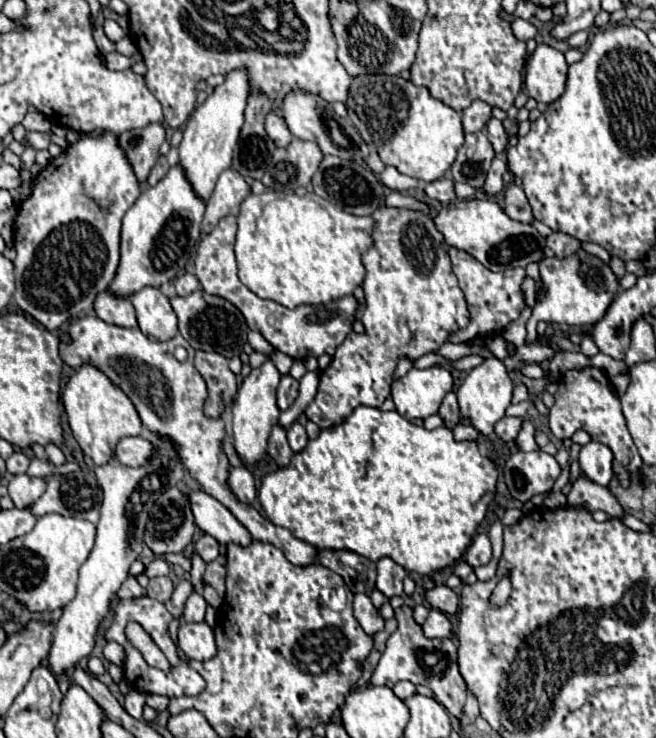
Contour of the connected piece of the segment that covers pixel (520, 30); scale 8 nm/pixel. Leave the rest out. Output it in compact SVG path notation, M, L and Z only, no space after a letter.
M516 19L516 21L512 23L512 31L514 31L514 35L516 35L520 41L528 41L528 39L532 39L532 37L536 35L536 27L534 27L532 23L524 21L524 19Z

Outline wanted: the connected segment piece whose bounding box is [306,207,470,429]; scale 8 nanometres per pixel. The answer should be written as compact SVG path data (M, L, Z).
M380 207L380 211L374 211L372 217L376 219L374 245L362 255L362 263L366 267L366 277L362 283L366 297L362 313L364 333L350 333L336 347L328 369L322 371L318 393L314 401L306 407L306 417L314 421L320 429L344 423L360 405L380 407L390 395L392 375L400 357L408 357L410 361L414 361L426 353L438 351L444 343L448 343L452 333L464 329L470 323L470 311L466 307L464 293L458 287L458 279L450 267L448 247L440 231L436 231L432 217L420 211L394 207Z

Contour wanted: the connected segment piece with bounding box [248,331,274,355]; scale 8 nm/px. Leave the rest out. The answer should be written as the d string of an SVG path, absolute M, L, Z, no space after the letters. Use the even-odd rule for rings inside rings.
M250 331L248 333L248 343L252 345L252 349L254 351L258 351L258 353L264 353L264 355L270 355L274 349L272 349L272 345L260 335L260 333L256 333L256 331Z

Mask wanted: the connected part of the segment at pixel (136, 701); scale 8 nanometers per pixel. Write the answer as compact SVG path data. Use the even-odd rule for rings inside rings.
M130 689L130 693L126 695L126 701L124 701L124 709L136 717L136 719L142 719L142 709L146 705L146 693L142 691L136 691L136 689Z

